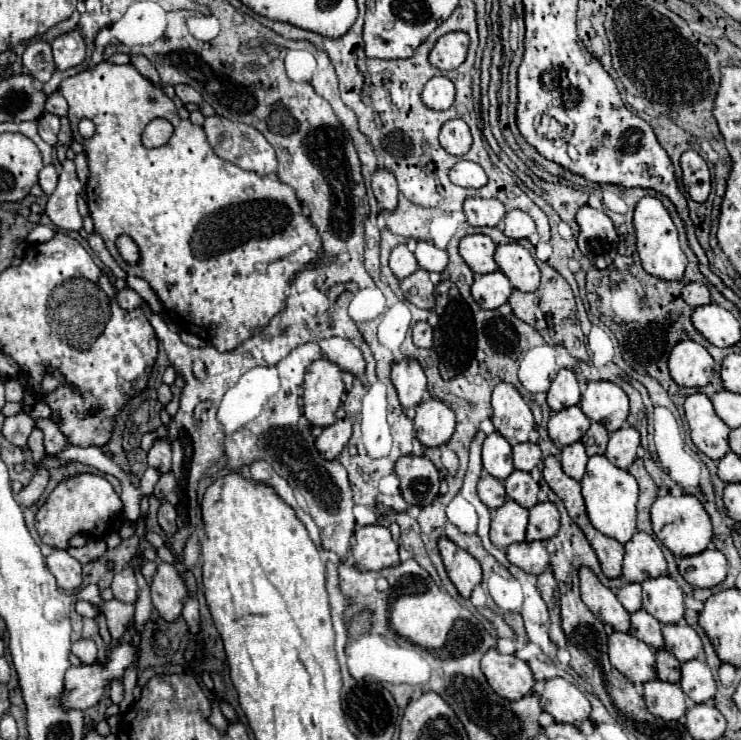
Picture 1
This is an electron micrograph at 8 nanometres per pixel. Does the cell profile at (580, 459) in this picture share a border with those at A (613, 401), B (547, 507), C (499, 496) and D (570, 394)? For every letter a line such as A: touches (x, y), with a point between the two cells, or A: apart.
A: apart
B: apart
C: apart
D: apart

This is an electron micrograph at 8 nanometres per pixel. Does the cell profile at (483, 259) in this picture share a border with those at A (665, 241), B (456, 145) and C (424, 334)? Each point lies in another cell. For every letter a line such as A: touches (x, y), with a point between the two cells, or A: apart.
A: apart
B: apart
C: apart

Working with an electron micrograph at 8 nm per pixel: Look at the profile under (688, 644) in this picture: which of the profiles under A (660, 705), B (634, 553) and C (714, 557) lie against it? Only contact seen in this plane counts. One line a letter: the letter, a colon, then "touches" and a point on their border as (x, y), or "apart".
A: apart
B: apart
C: apart

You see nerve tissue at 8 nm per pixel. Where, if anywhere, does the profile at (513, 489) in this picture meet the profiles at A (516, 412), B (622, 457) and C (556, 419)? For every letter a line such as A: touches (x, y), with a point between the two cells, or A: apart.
A: apart
B: apart
C: apart

